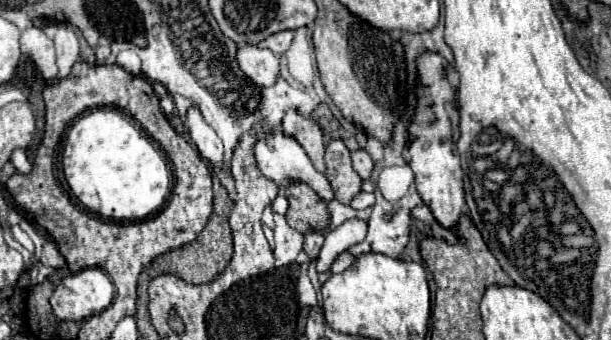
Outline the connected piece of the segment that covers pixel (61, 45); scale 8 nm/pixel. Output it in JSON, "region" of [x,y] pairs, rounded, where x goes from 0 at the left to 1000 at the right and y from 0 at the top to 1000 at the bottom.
{"region":[[[106,68],[93,74],[90,103],[90,150],[93,150],[93,191],[97,191],[97,232],[113,221],[113,203],[129,174],[129,121],[119,85]]]}

